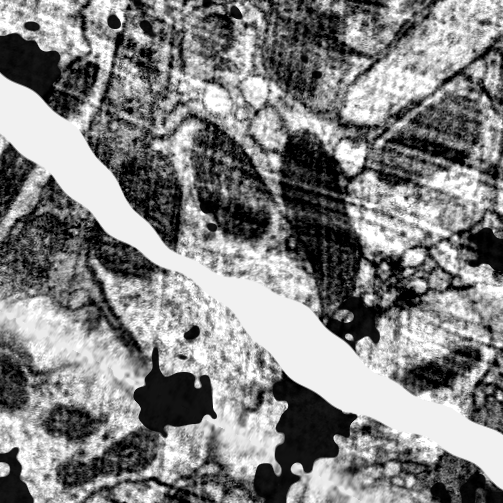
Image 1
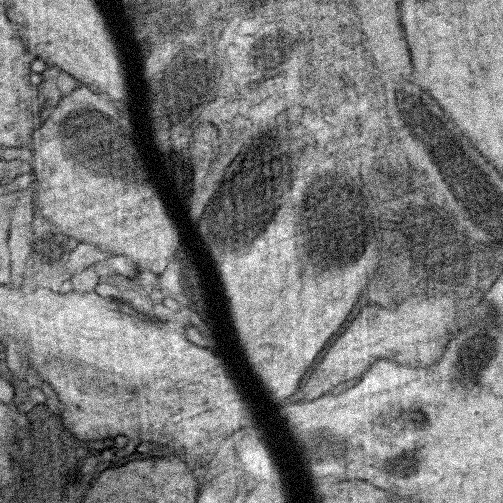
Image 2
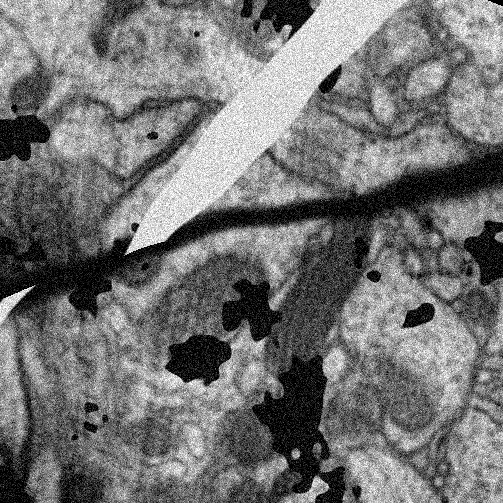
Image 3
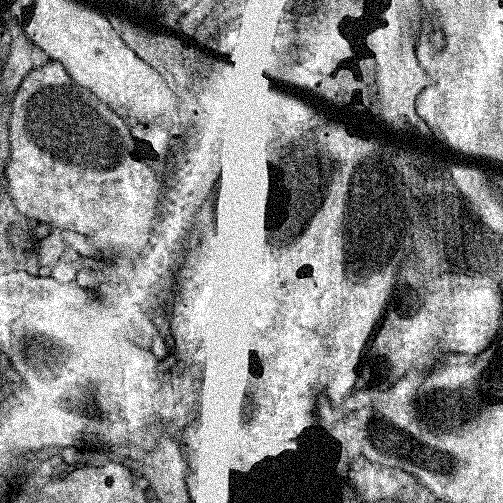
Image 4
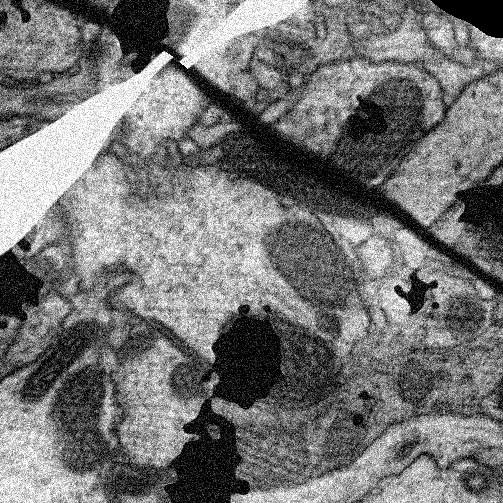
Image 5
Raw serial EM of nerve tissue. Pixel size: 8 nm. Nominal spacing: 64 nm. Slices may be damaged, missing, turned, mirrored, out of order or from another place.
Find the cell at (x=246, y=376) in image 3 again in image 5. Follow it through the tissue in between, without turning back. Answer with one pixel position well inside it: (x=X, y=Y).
(x=374, y=256)

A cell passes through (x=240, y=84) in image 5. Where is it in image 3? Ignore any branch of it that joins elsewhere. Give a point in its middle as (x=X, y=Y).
(x=449, y=259)

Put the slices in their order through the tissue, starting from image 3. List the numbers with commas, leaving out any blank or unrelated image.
3, 2, 1, 4, 5

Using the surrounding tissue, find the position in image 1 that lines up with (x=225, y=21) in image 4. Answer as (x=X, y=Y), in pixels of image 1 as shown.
(x=265, y=6)

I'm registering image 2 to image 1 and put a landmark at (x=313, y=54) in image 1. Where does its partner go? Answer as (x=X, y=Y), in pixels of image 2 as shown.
(x=162, y=80)

